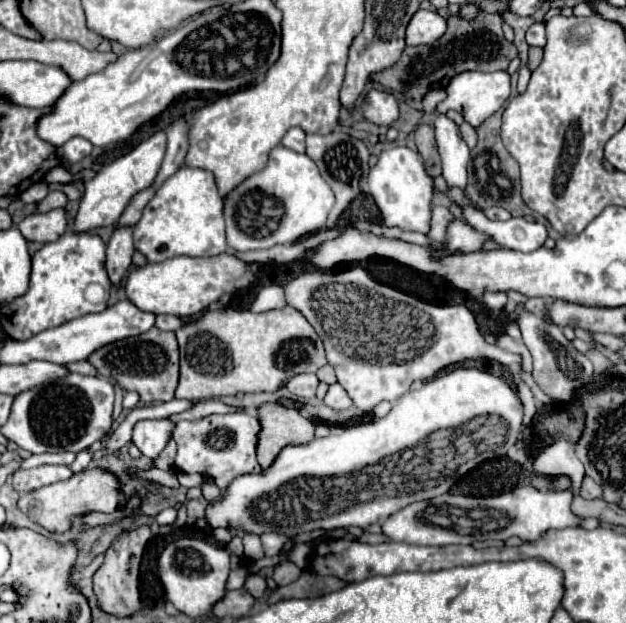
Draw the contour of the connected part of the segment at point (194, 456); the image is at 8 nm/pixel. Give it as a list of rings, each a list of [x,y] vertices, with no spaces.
[[[227,413],[209,415],[199,421],[179,421],[175,429],[177,457],[175,467],[185,473],[201,473],[215,479],[219,489],[227,489],[231,481],[245,473],[263,473],[257,463],[257,441],[261,433],[261,423],[249,413]]]

